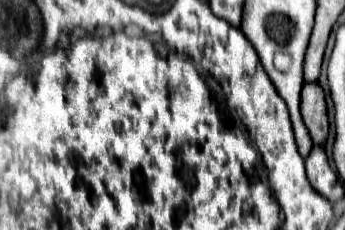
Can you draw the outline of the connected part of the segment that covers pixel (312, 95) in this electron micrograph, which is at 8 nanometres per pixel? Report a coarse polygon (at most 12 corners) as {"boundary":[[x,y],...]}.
{"boundary":[[306,84],[300,114],[314,146],[328,136],[324,92]]}

